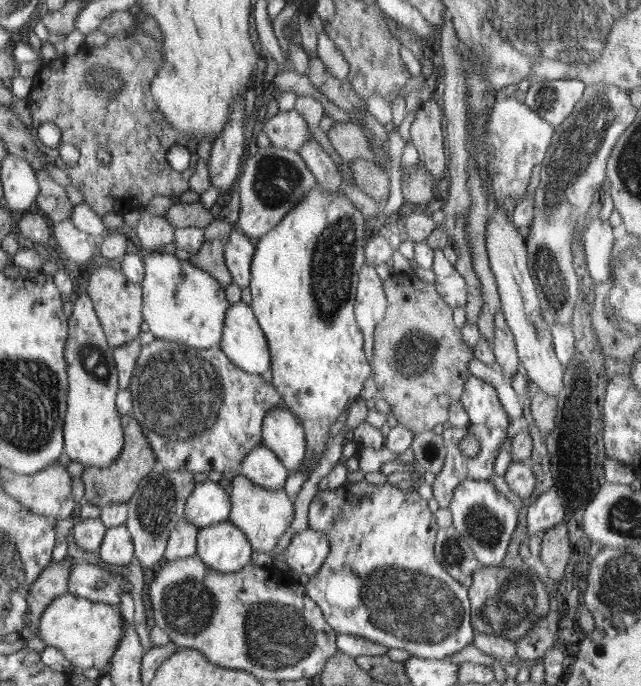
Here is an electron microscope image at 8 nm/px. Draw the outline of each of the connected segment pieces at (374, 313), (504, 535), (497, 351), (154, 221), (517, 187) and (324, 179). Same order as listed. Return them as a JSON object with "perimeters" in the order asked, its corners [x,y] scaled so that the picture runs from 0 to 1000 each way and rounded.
{"perimeters":[[[[568,385],[568,389],[562,395],[562,414],[560,414],[560,434],[555,436],[555,446],[552,448],[552,453],[555,456],[555,469],[562,478],[565,478],[565,484],[568,484],[568,493],[571,493],[571,504],[568,504],[568,510],[571,510],[571,519],[574,519],[574,525],[580,525],[582,535],[582,517],[583,517],[583,478],[587,478],[587,472],[596,469],[599,466],[599,458],[602,455],[602,433],[599,431],[599,424],[596,423],[596,411],[593,411],[593,405],[590,405],[590,399],[583,397],[585,386]]],[[[764,700],[724,701],[710,711],[700,742],[707,755],[705,767],[730,787],[749,827],[780,825],[808,761],[808,746],[799,741],[796,729],[780,726],[780,717]]],[[[782,452],[771,459],[771,464],[771,488],[774,496],[771,496],[769,513],[772,525],[783,534],[789,550],[799,555],[797,551],[814,536],[803,493]]],[[[226,305],[211,332],[220,362],[237,366],[254,364],[259,356],[265,356],[275,335],[254,315],[243,315]]],[[[786,143],[771,152],[772,160],[761,179],[760,210],[766,210],[766,262],[768,281],[774,281],[777,293],[786,289],[811,289],[817,286],[827,268],[827,251],[836,239],[852,230],[852,219],[861,210],[866,185],[847,175],[833,159],[802,143]]],[[[484,195],[484,203],[466,219],[468,227],[479,238],[479,243],[491,255],[493,267],[509,281],[527,281],[534,277],[534,258],[521,235],[502,217],[502,213]]]]}

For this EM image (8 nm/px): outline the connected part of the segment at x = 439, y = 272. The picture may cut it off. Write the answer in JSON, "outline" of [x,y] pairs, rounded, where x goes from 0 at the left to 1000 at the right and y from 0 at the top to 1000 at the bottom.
{"outline":[[[676,363],[676,366],[677,376],[672,392],[679,399],[679,420],[705,449],[725,448],[730,434],[725,405],[718,402],[710,388],[693,375],[690,363]]]}

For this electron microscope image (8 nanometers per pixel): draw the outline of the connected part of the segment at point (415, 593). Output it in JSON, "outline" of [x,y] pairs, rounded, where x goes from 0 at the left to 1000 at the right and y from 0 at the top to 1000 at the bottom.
{"outline":[[[571,698],[560,703],[540,701],[535,707],[518,714],[493,716],[490,726],[484,730],[479,751],[484,771],[499,773],[499,776],[512,778],[515,808],[505,816],[505,822],[502,822],[496,835],[487,841],[476,843],[473,847],[485,875],[505,891],[505,898],[510,898],[510,908],[520,917],[524,917],[524,921],[563,927],[605,946],[633,948],[633,950],[644,953],[646,958],[665,961],[697,962],[711,950],[724,950],[724,945],[736,945],[743,927],[750,921],[746,921],[736,910],[733,853],[719,850],[711,841],[702,840],[702,834],[696,834],[696,828],[680,818],[677,796],[683,773],[683,767],[680,767],[682,758],[677,758],[677,749],[668,743],[665,727],[652,723],[649,714],[627,717],[627,714],[621,714],[621,710],[615,711],[612,704],[599,703],[583,707]]]}

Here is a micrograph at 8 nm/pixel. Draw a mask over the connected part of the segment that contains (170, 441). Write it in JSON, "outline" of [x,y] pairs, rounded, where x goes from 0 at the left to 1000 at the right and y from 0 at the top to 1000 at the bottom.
{"outline":[[[240,494],[234,501],[220,504],[218,516],[212,526],[212,535],[206,542],[206,551],[201,560],[201,570],[206,576],[207,593],[203,601],[206,608],[217,614],[223,630],[228,631],[229,640],[234,643],[236,653],[240,655],[245,666],[248,684],[262,687],[293,687],[301,691],[306,688],[331,688],[331,685],[348,688],[349,685],[362,685],[371,688],[378,681],[379,669],[406,650],[410,644],[409,624],[410,612],[418,601],[431,593],[446,593],[446,585],[441,583],[440,573],[429,566],[418,548],[401,547],[399,544],[381,542],[379,538],[357,523],[354,515],[343,507],[307,509],[287,501],[275,501],[259,494]]]}

